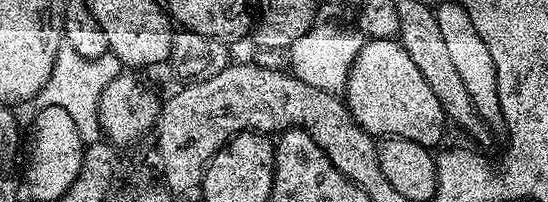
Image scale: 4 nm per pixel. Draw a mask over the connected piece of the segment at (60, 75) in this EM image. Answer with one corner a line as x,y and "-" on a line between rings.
64,42
57,50
57,62
53,64
49,82
45,82
45,86
35,95
34,107
40,109
45,106
61,106
61,110
65,110
69,113
69,118
73,118
73,126
77,126
77,134
81,134
84,145
100,143
99,103
102,92
120,73
119,59
110,51
101,58
81,58
81,54
73,50
73,46

